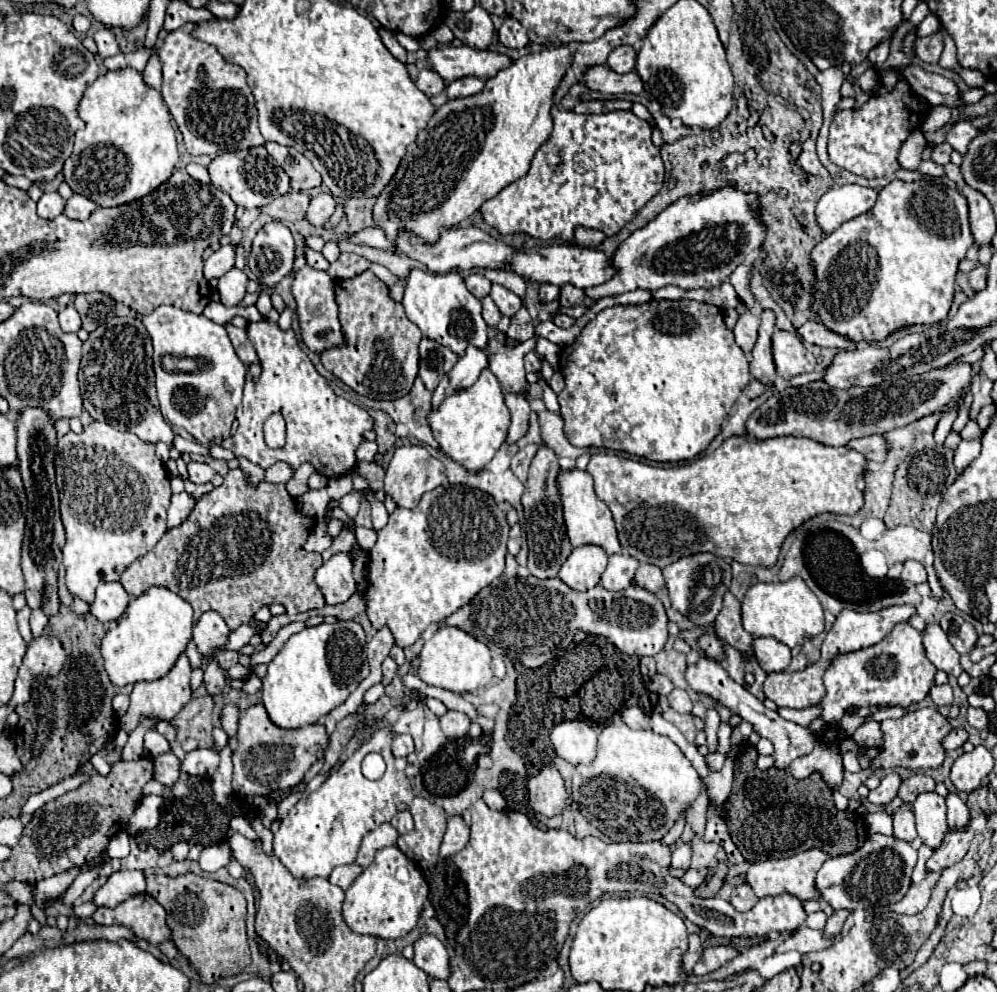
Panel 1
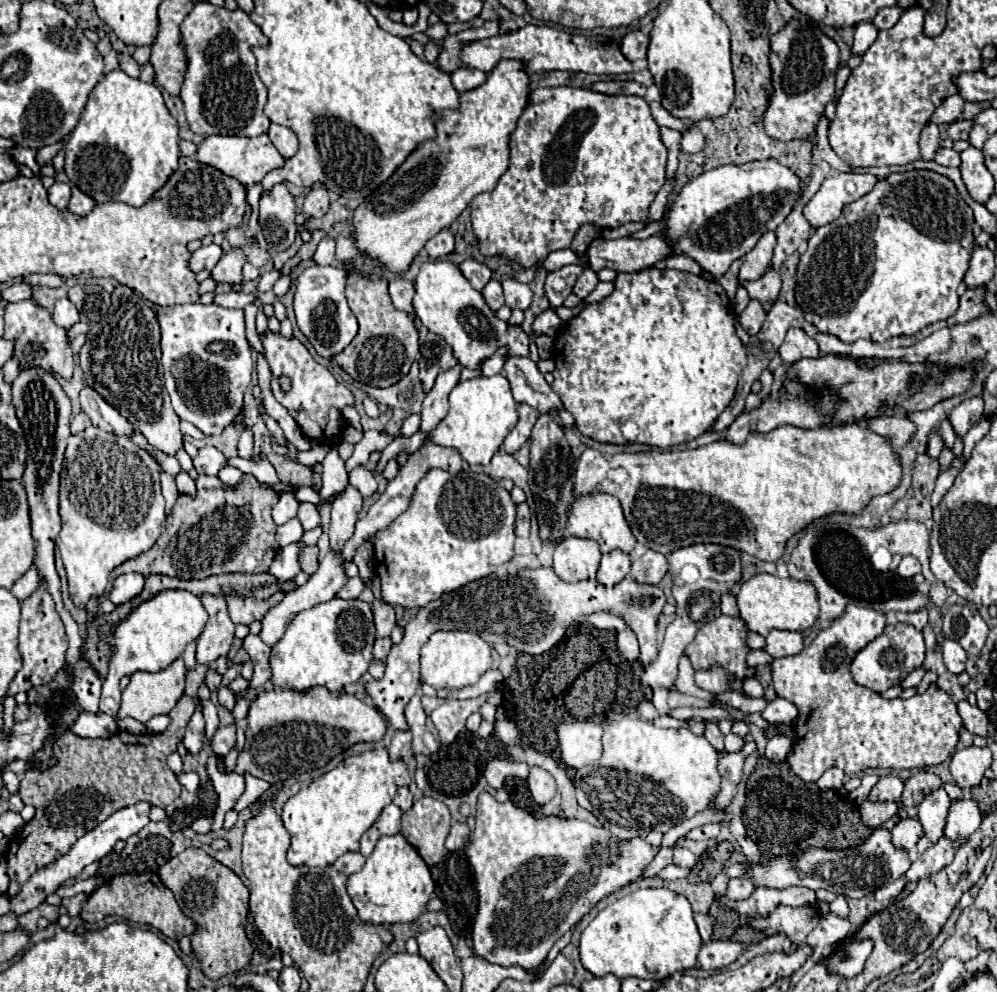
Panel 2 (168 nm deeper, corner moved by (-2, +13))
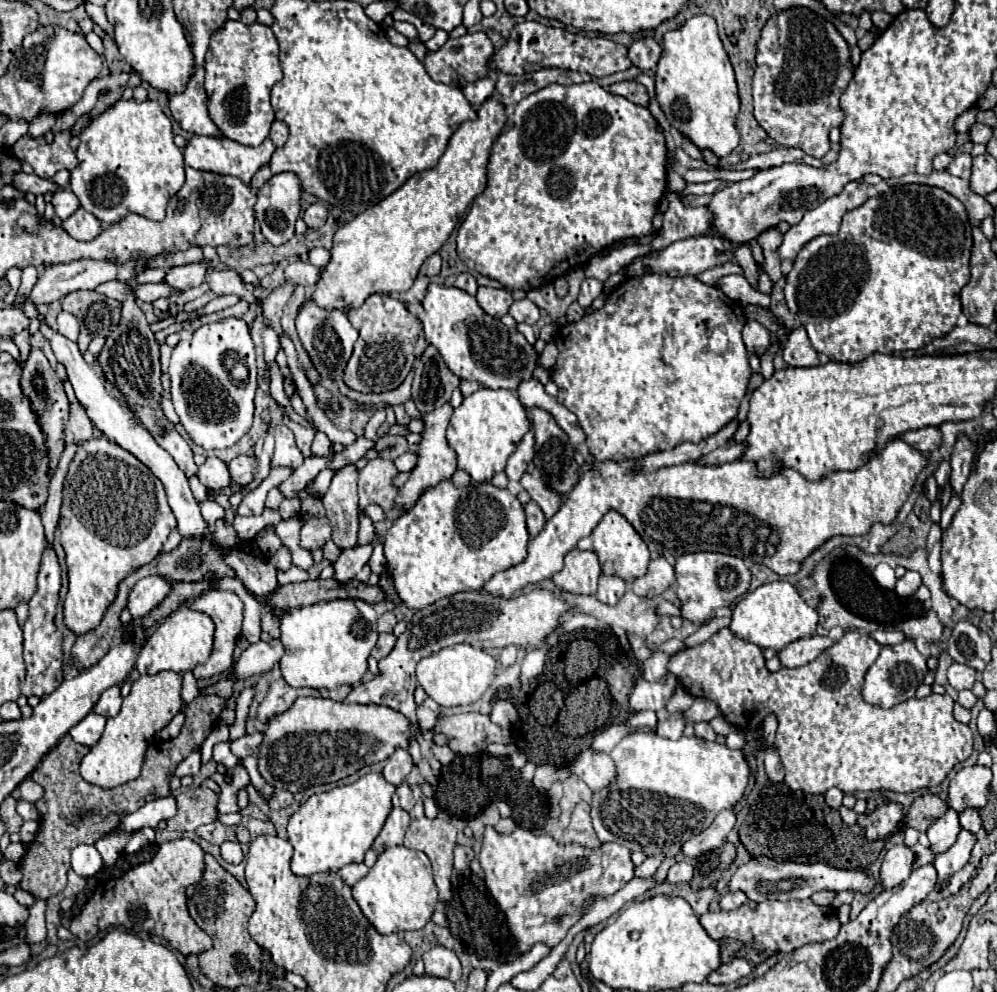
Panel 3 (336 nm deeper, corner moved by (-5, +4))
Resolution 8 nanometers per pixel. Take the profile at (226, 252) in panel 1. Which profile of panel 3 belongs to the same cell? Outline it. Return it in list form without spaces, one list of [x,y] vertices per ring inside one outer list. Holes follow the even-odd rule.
[[[192,263],[192,265],[182,265],[182,267],[172,267],[166,275],[166,283],[176,287],[176,289],[190,289],[198,287],[206,279],[208,265],[202,263]]]

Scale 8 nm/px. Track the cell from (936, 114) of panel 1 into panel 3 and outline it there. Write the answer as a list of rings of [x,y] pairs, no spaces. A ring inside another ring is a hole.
[[[972,107],[972,109],[968,109],[968,111],[964,111],[960,117],[956,117],[956,121],[954,121],[954,131],[956,133],[966,133],[968,129],[970,129],[970,125],[976,121],[976,113],[978,113],[978,109],[976,107]]]

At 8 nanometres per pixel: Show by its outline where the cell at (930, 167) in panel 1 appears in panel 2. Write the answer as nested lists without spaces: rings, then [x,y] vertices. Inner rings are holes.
[[[939,148],[935,162],[941,166],[959,166],[961,158],[959,158],[959,152],[955,152],[953,148]]]

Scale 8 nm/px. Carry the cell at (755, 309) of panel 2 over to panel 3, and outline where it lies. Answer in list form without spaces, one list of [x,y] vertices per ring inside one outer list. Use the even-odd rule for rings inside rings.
[[[748,321],[744,325],[742,337],[744,337],[746,349],[756,355],[764,355],[770,345],[770,331],[764,325],[760,325],[758,321]]]

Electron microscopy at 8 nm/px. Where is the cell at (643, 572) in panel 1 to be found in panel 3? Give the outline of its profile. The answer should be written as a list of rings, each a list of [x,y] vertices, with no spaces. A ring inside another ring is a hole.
[[[656,557],[648,565],[648,573],[644,577],[636,577],[632,581],[632,591],[640,597],[658,597],[674,583],[674,567],[664,559]]]

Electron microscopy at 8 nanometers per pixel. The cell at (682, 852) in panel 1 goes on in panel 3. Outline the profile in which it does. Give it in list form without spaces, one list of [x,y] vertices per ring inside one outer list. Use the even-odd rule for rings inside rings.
[[[678,861],[670,867],[668,871],[668,883],[684,883],[684,881],[690,881],[692,879],[692,873],[694,873],[694,867],[690,863],[684,863],[684,861]]]

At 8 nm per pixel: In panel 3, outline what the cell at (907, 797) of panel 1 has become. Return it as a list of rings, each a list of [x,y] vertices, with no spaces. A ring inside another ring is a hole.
[[[934,793],[918,795],[906,813],[906,825],[924,833],[934,819],[944,815],[946,809],[948,809],[946,803],[938,795]]]

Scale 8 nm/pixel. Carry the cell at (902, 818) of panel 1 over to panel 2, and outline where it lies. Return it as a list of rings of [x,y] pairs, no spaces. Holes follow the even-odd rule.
[[[907,818],[907,820],[901,820],[899,824],[895,824],[895,828],[891,830],[891,842],[895,848],[903,848],[903,850],[913,850],[917,840],[921,838],[923,834],[923,828],[917,820],[913,818]]]

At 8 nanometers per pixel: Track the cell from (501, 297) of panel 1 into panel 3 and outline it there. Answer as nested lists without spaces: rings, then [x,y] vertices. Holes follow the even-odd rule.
[[[520,299],[520,301],[514,301],[510,305],[510,311],[508,311],[516,323],[528,323],[528,325],[534,325],[540,317],[540,309],[530,301],[530,299]]]

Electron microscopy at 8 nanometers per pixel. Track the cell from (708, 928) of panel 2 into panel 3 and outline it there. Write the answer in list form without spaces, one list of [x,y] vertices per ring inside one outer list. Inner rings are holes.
[[[800,899],[764,901],[764,903],[758,903],[756,909],[742,905],[740,909],[734,909],[734,911],[706,913],[700,917],[700,925],[716,941],[720,941],[724,937],[732,937],[756,951],[766,951],[766,953],[778,953],[778,951],[790,953],[804,945],[824,943],[828,939],[834,939],[840,931],[840,921],[836,917],[836,909],[818,907],[810,899],[806,899],[806,901],[800,901]]]

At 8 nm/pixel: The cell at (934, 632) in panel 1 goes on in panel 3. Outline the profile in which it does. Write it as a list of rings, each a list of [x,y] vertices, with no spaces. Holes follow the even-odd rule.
[[[952,663],[948,667],[948,683],[956,689],[972,689],[972,683],[978,679],[978,673],[974,669],[970,669],[968,665],[960,665],[960,663]]]

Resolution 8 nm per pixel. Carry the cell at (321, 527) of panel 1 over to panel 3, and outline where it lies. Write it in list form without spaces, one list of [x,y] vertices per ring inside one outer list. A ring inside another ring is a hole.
[[[280,547],[272,557],[270,557],[270,561],[274,563],[274,567],[278,569],[278,571],[286,571],[286,569],[290,569],[290,565],[292,565],[292,559],[290,559],[290,549],[288,547]]]

